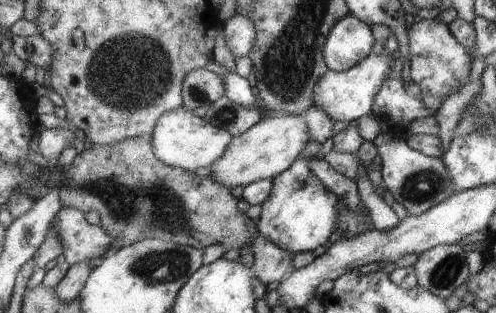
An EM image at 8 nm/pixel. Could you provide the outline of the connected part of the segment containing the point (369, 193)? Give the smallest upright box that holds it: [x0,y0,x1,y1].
[356,163,401,231]

